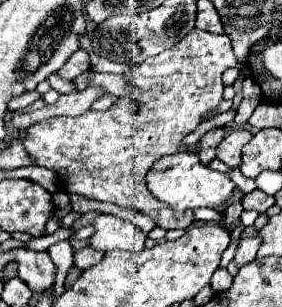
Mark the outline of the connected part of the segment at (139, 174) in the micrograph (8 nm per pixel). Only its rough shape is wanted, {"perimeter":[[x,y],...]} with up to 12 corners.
{"perimeter":[[228,35],[134,65],[110,109],[28,127],[66,193],[186,229],[148,191],[224,99]]}

